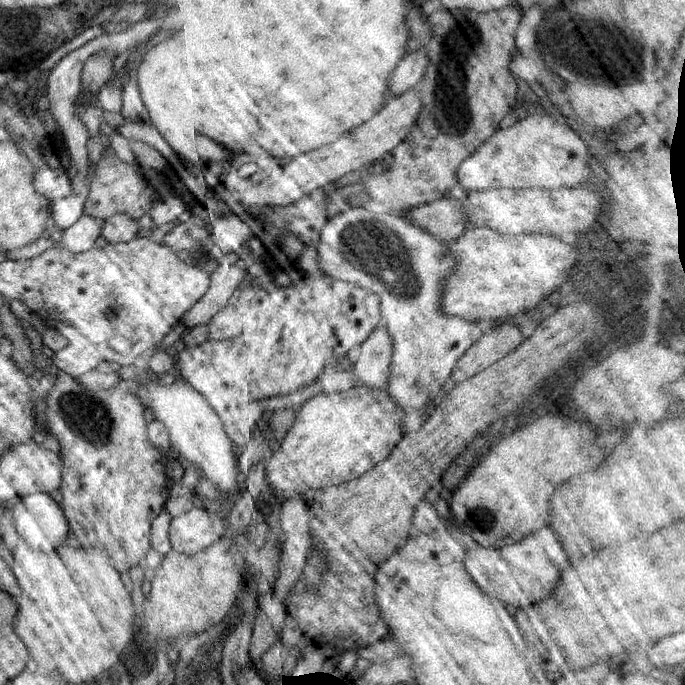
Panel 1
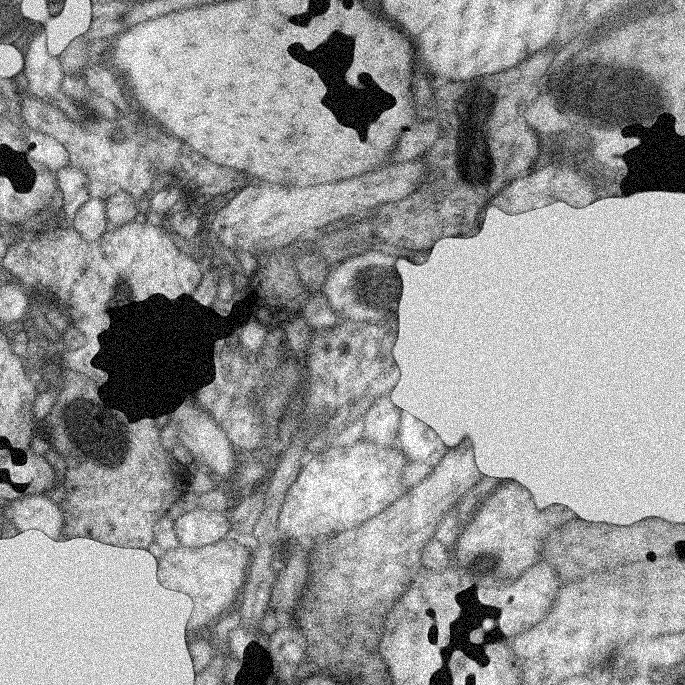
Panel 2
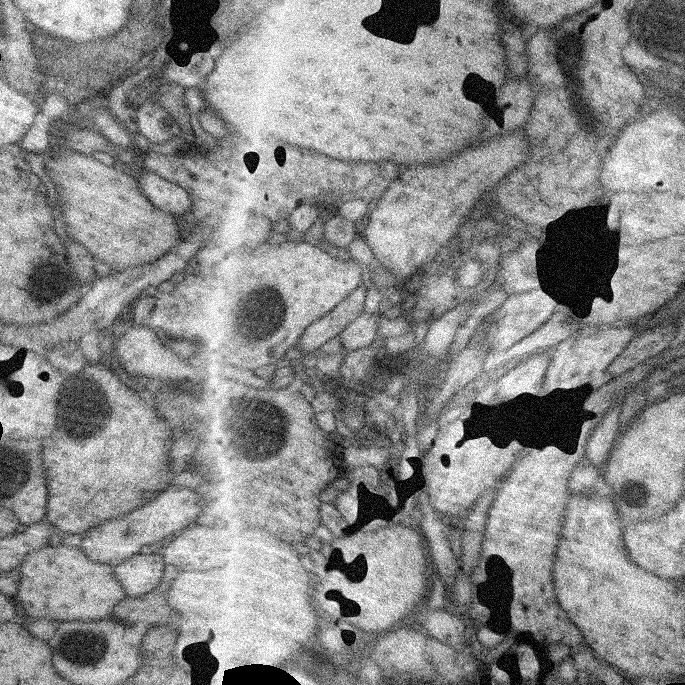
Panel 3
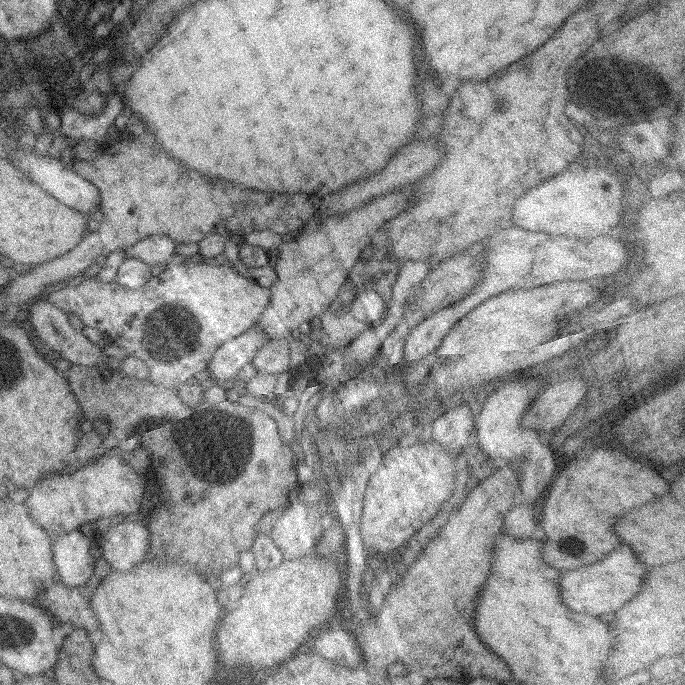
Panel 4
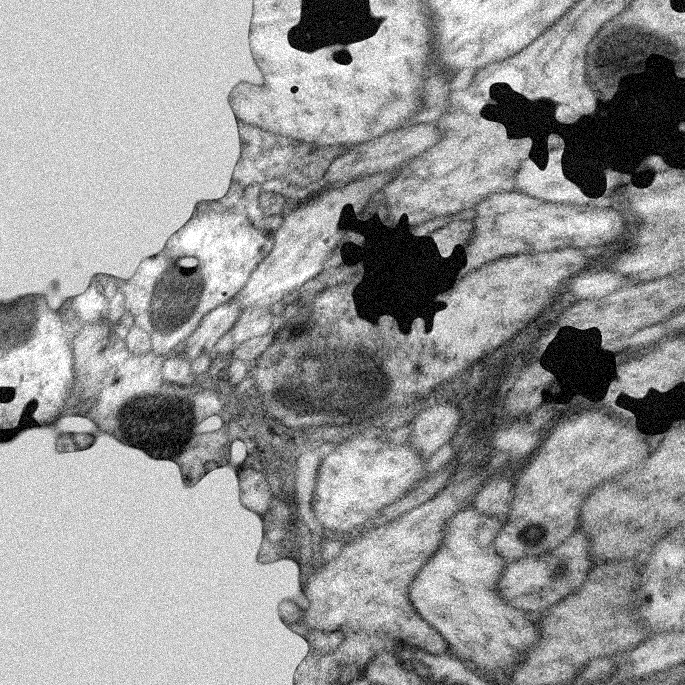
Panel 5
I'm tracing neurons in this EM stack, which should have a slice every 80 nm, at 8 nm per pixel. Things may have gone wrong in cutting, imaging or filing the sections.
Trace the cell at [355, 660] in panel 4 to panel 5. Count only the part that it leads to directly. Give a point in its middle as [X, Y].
[287, 608]

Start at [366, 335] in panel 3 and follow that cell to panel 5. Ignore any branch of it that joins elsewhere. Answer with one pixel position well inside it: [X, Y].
[249, 325]

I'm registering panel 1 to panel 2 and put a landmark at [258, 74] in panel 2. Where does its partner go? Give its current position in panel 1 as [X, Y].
[225, 44]

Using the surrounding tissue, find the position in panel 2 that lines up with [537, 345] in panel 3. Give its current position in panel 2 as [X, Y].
[386, 387]

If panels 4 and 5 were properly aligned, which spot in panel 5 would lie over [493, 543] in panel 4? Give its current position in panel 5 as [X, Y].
[458, 526]

